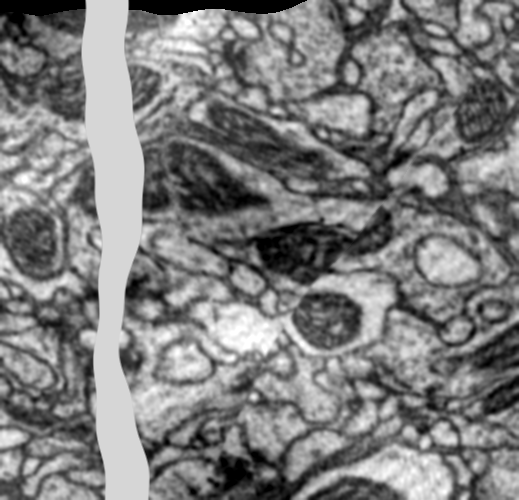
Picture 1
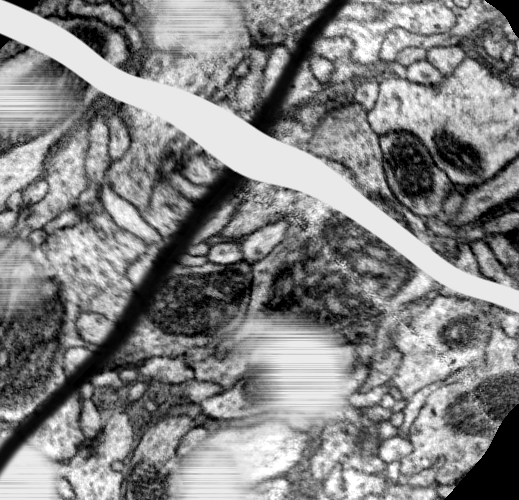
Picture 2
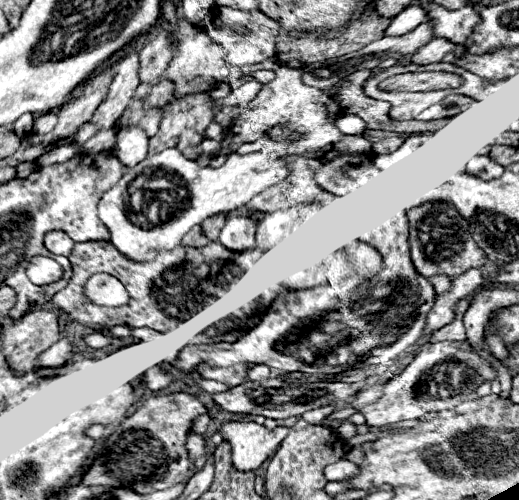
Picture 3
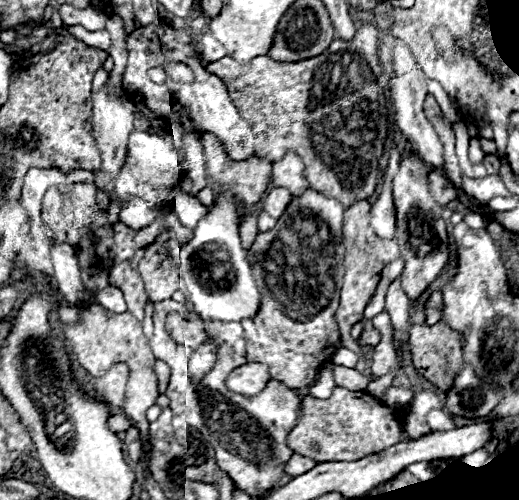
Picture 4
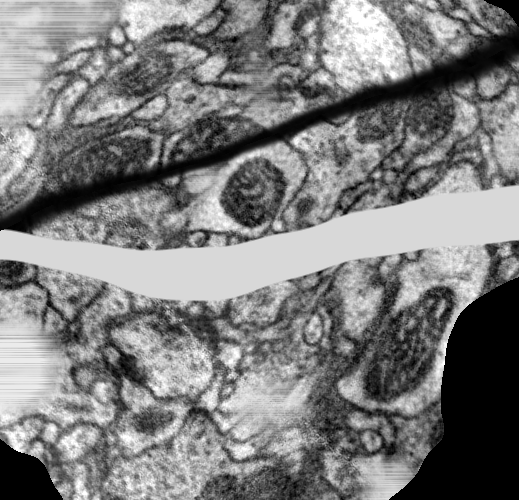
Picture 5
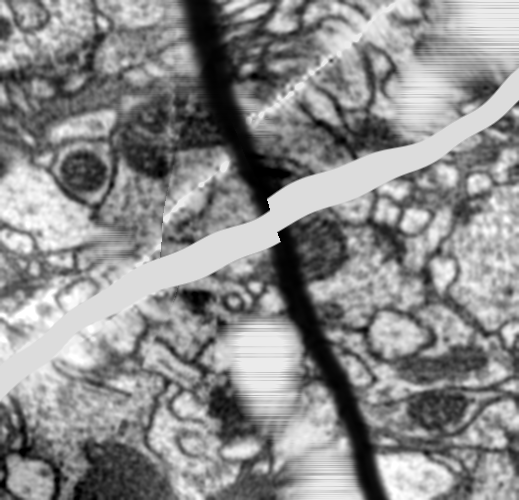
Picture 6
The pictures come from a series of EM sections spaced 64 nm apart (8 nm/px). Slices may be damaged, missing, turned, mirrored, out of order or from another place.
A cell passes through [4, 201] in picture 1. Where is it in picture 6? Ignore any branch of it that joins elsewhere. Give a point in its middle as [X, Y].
[90, 172]

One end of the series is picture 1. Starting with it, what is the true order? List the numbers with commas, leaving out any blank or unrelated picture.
1, 3, 2, 5, 4, 6

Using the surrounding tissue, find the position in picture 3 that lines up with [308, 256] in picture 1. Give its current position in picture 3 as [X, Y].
[202, 294]

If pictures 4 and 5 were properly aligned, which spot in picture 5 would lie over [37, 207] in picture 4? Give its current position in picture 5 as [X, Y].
[268, 434]

